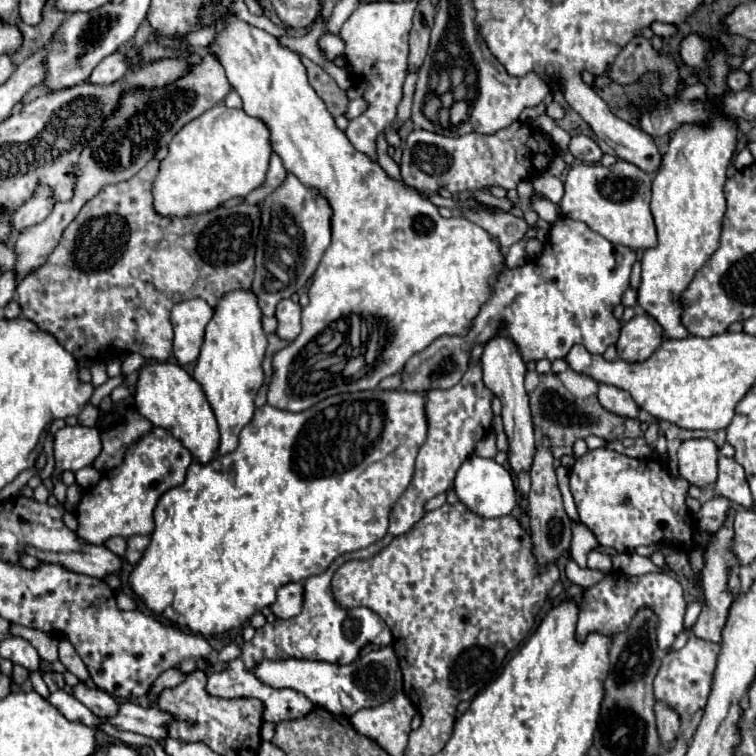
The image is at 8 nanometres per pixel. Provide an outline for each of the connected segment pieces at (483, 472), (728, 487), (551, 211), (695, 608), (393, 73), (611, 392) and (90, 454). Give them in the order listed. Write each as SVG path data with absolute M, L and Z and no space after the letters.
M476 455L468 457L468 461L464 461L464 465L456 473L454 491L460 503L464 503L472 513L486 519L510 515L510 511L516 507L516 489L514 489L512 475L494 459L482 459Z
M722 455L718 459L718 479L712 485L712 489L714 489L714 497L726 497L734 505L742 505L746 509L754 505L744 469L730 457Z
M532 199L532 207L534 207L534 211L540 215L540 219L544 219L544 221L548 221L548 223L554 223L554 221L560 217L558 205L554 205L554 203L550 203L550 201Z
M694 601L692 605L688 605L688 609L686 609L686 619L684 619L684 631L692 631L690 627L694 627L694 623L696 623L696 619L698 619L698 615L700 615L700 609L702 609L702 603L700 601Z
M418 1L406 3L366 3L360 5L350 19L342 25L340 39L344 41L348 73L354 85L362 85L362 99L368 103L366 111L352 119L346 127L346 135L350 135L350 143L368 155L372 161L376 155L376 137L384 133L384 129L396 119L396 107L402 99L402 85L406 79L406 63L408 63L408 33L412 29L412 17Z
M600 385L600 389L598 389L598 401L610 413L616 413L620 417L632 417L632 419L638 417L638 405L630 397L630 393L622 391L618 387Z
M66 425L54 435L54 471L60 475L64 471L76 473L82 467L94 463L100 455L100 431L96 427Z

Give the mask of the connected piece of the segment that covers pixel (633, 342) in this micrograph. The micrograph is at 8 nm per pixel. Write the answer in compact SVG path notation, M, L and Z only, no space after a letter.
M634 315L620 331L618 357L624 361L648 359L664 341L664 331L650 315Z

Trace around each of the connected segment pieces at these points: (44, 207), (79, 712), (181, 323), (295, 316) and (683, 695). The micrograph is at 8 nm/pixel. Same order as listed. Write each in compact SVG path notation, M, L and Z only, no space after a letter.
M44 185L38 187L38 191L34 193L34 197L30 201L26 201L14 215L12 215L12 235L16 237L20 231L44 221L50 211L52 211L52 191Z
M56 691L48 697L48 701L62 711L62 715L70 721L82 721L90 727L98 727L100 717L96 717L88 707L84 707L76 697L68 695L66 691Z
M190 299L174 305L174 357L180 365L192 363L200 355L206 323L212 319L214 309L204 299Z
M282 299L276 307L276 319L278 319L278 331L276 335L280 339L296 339L300 335L300 311L302 307L294 303L292 299Z
M694 635L688 637L688 643L684 649L666 653L662 667L654 679L656 701L664 701L670 707L674 707L678 711L680 719L690 719L708 701L708 695L712 691L712 677L714 677L718 655L720 655L720 645L702 641Z

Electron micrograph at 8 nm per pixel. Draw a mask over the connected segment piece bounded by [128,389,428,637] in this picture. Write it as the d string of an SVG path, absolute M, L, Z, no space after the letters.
M358 391L358 393L342 393L328 397L316 405L312 405L306 411L292 413L282 411L270 405L264 405L256 409L254 419L242 429L240 443L236 451L224 457L216 457L208 465L192 463L186 473L186 481L174 489L168 489L156 509L154 509L154 531L150 535L148 549L144 549L140 561L134 565L128 581L134 591L142 599L142 603L156 615L166 617L174 625L188 627L194 633L200 633L204 637L208 635L220 635L230 629L242 627L254 613L260 609L272 605L276 601L276 591L292 581L302 581L310 575L320 575L338 555L344 555L348 551L366 549L368 545L380 541L386 535L388 529L388 515L396 499L404 493L408 487L412 475L414 475L414 459L426 441L428 431L428 419L424 413L424 401L426 397L422 393L408 393L408 391Z

